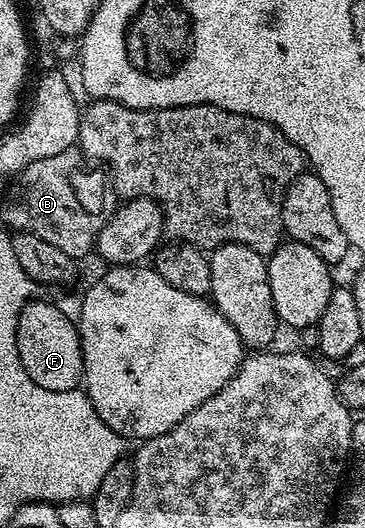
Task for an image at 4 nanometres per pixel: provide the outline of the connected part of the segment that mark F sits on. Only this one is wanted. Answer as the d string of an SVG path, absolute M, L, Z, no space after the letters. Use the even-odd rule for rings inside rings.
M34 298L23 306L17 319L19 358L31 378L43 390L72 392L82 383L85 375L81 353L81 333L78 325L56 303Z

